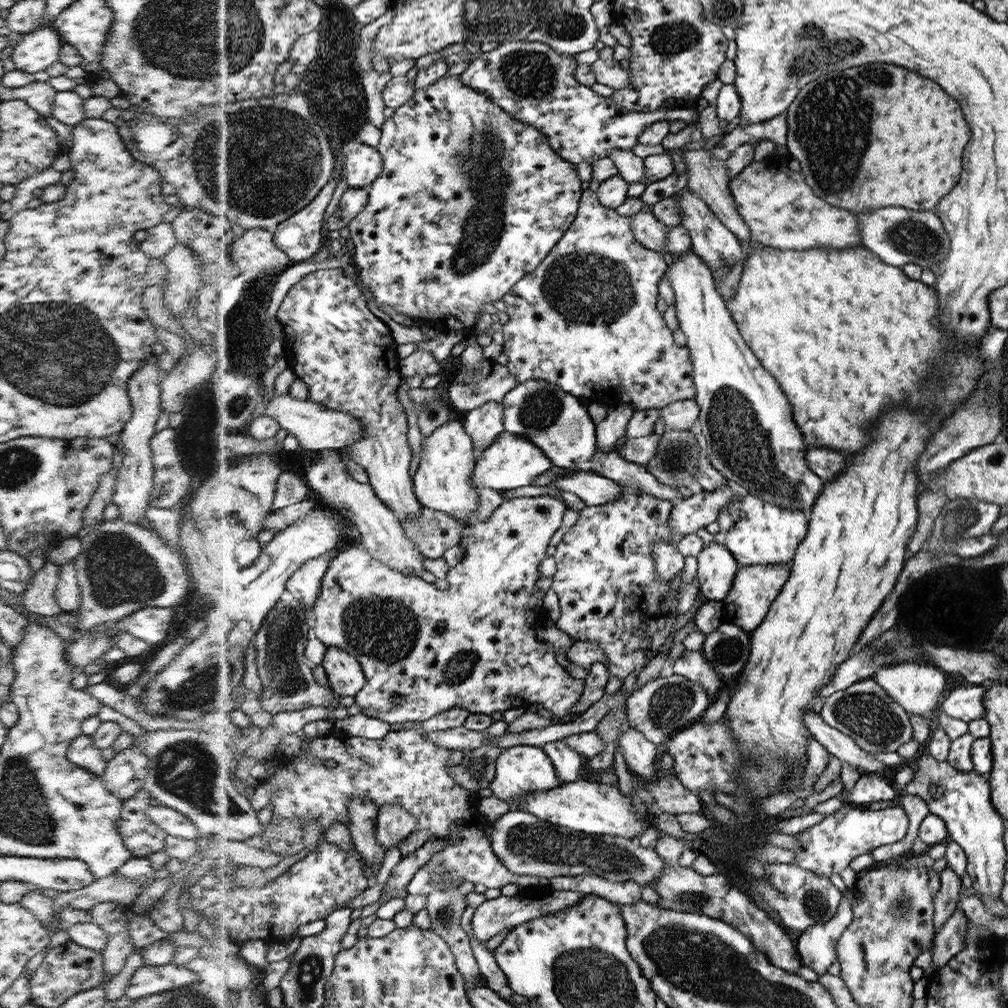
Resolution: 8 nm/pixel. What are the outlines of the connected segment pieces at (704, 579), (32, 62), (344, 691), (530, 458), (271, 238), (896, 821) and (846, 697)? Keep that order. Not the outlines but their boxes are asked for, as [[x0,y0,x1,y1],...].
[[697,541,741,601],[12,26,62,74],[325,647,368,700],[471,431,553,492],[233,228,293,278],[792,804,908,876],[819,679,913,753]]

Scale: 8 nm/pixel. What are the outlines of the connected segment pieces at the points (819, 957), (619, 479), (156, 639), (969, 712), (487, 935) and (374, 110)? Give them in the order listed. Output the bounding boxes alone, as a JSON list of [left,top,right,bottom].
[[796,890,853,976],[591,450,680,502],[118,607,172,645],[942,684,986,722],[471,886,590,944],[364,69,394,129]]

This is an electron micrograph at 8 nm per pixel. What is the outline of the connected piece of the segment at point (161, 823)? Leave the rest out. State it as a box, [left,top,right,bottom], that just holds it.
[146,805,199,839]

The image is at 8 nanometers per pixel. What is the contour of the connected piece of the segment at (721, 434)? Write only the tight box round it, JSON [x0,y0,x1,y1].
[666,248,826,516]

